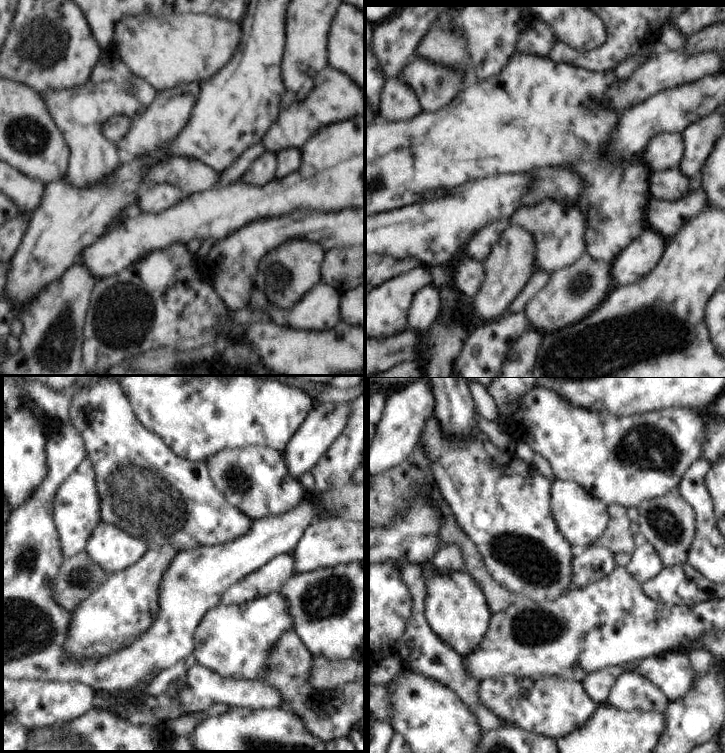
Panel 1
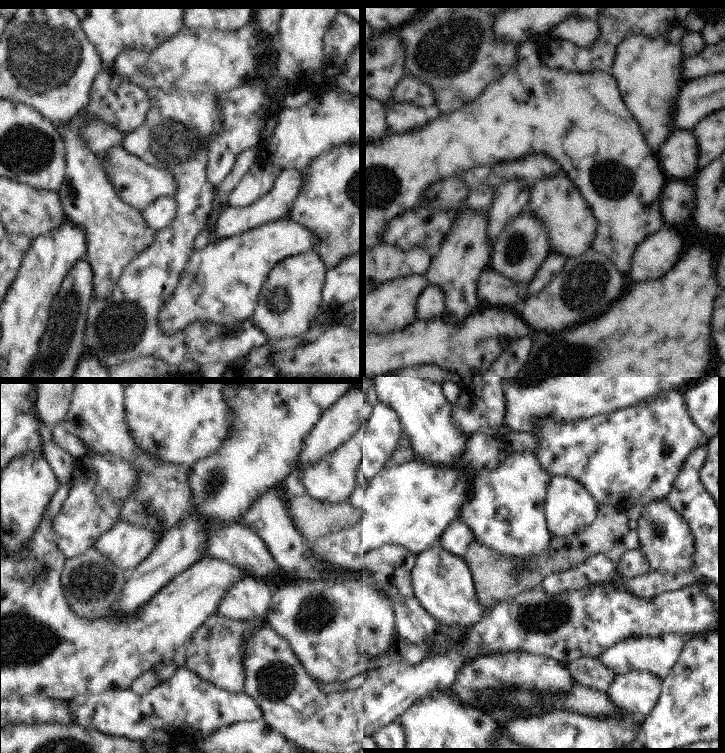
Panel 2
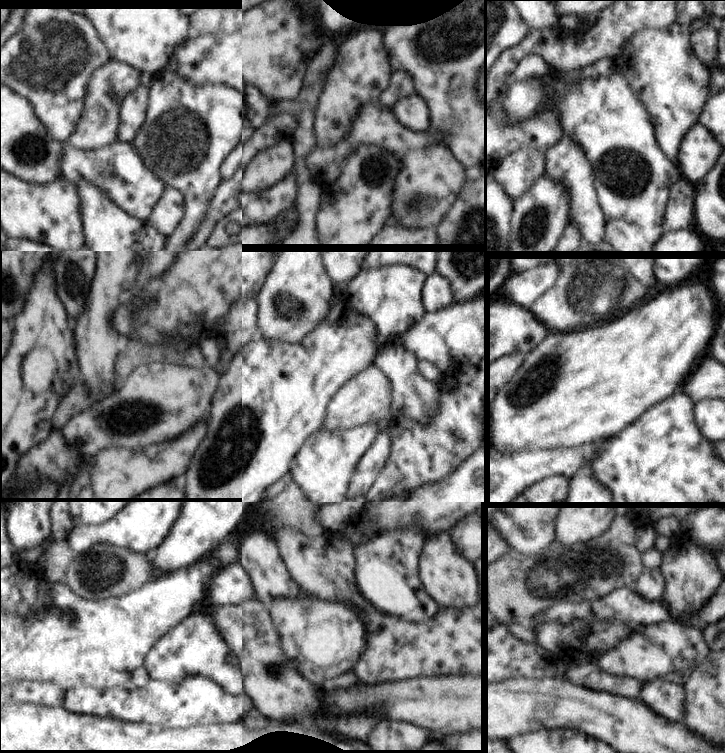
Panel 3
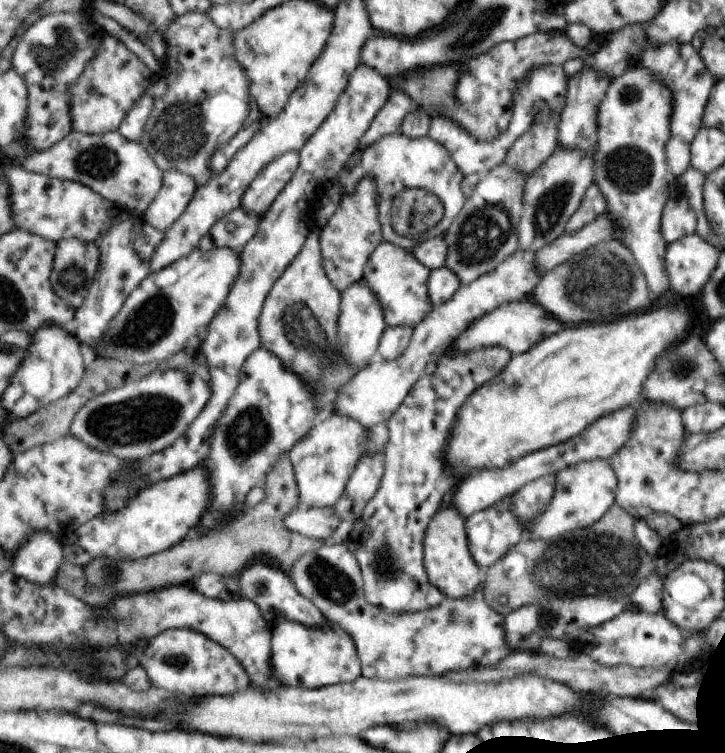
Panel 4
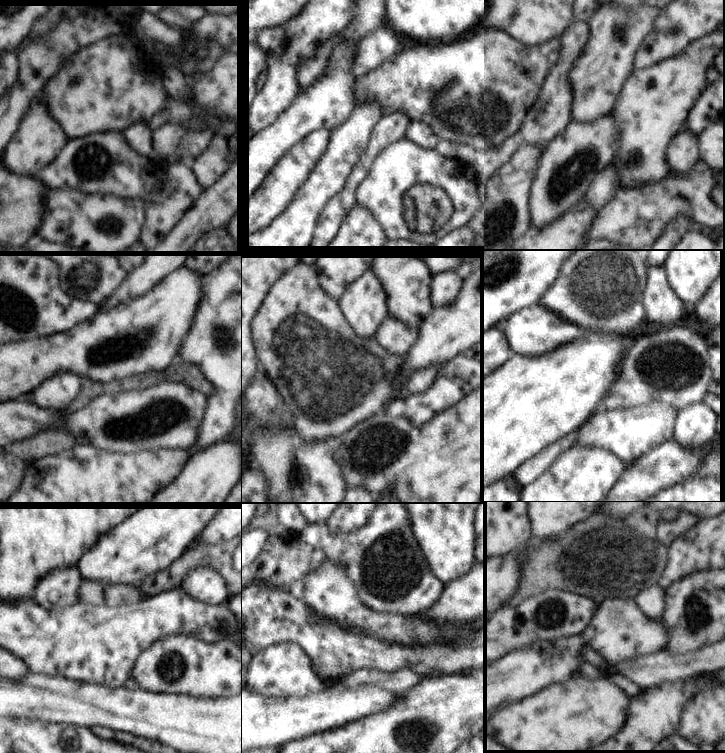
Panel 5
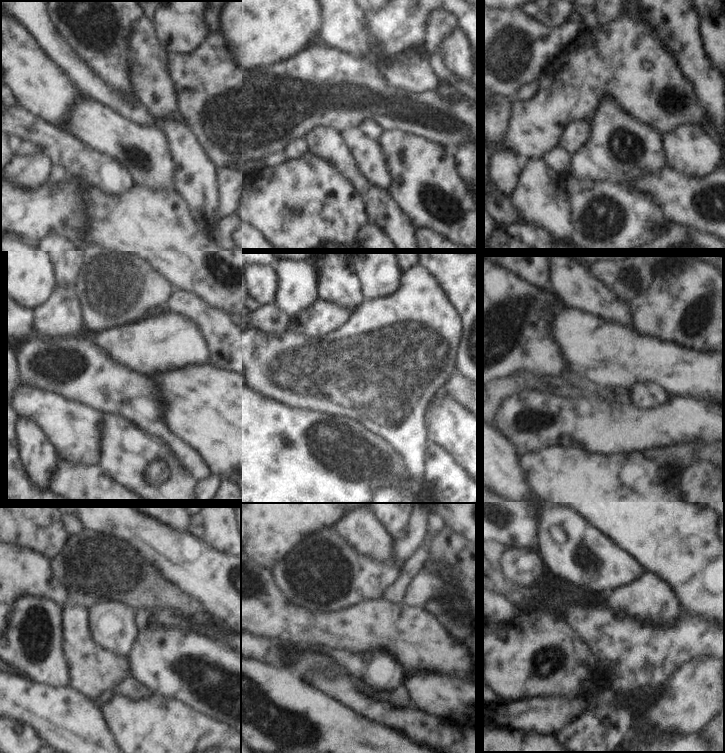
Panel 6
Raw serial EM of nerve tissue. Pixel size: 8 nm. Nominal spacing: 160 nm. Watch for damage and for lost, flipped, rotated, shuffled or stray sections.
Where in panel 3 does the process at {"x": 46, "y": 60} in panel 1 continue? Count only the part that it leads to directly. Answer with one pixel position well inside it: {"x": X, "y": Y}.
{"x": 51, "y": 62}

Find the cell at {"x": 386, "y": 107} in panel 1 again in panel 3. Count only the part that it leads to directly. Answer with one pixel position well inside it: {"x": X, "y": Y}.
{"x": 412, "y": 111}

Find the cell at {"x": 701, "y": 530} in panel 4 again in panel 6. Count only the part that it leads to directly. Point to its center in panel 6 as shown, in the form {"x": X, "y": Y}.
{"x": 4, "y": 572}

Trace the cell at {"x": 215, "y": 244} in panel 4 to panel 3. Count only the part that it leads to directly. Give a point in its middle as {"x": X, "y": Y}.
{"x": 244, "y": 210}

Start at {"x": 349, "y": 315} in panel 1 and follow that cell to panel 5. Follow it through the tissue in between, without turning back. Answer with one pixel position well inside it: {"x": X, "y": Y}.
{"x": 407, "y": 280}

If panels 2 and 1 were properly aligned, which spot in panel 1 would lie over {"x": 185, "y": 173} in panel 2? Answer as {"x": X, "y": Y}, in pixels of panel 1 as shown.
{"x": 189, "y": 161}

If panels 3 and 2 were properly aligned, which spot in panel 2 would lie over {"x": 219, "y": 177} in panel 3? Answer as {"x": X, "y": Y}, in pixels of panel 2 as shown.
{"x": 215, "y": 178}

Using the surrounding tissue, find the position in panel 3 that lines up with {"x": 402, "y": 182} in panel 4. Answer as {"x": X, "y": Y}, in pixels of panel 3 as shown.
{"x": 402, "y": 175}

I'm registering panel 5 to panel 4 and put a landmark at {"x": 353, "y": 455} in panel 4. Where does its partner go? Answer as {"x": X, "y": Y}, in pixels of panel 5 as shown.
{"x": 349, "y": 462}

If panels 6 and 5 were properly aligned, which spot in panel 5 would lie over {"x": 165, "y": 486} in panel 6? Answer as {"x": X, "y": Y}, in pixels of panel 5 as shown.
{"x": 561, "y": 488}

